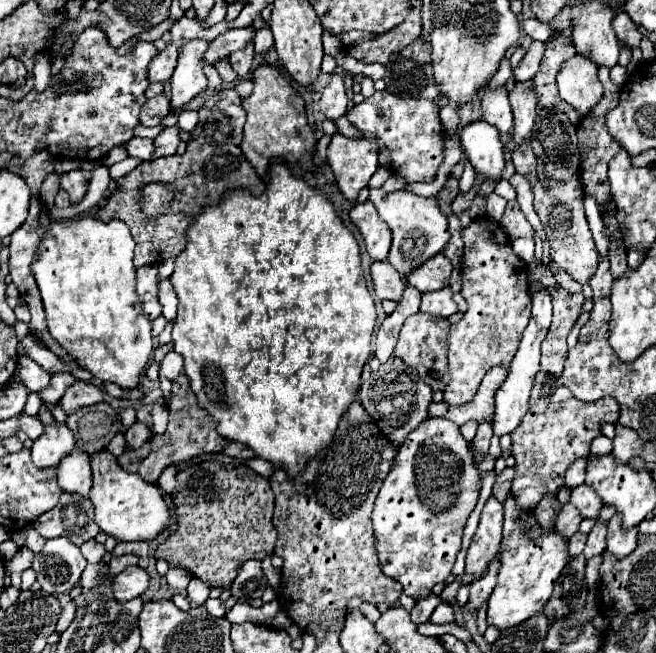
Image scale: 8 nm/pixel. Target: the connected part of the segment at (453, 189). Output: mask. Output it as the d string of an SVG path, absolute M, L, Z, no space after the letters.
M449 174L444 187L436 196L436 200L437 202L440 202L440 208L442 208L442 212L444 212L446 216L452 212L452 210L450 210L450 204L452 204L452 200L454 200L459 193L458 180L455 179L452 174Z

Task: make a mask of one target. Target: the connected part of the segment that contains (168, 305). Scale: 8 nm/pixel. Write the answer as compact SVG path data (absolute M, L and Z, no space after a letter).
M162 280L158 284L158 300L162 304L164 316L174 316L174 312L176 312L176 292L174 292L170 280Z

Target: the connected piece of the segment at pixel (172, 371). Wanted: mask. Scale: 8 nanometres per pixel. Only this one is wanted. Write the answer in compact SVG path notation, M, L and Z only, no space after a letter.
M168 352L160 362L160 378L174 380L180 372L182 372L182 356L178 356L176 352Z

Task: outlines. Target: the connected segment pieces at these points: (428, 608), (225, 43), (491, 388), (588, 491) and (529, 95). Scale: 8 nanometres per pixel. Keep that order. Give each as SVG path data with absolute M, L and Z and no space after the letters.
M430 594L428 598L422 598L422 600L418 600L416 602L416 606L422 606L422 618L420 618L420 622L428 622L428 618L430 618L430 614L434 612L434 608L440 604L442 600L436 596L436 594Z
M234 28L234 30L228 30L224 34L220 34L218 38L214 38L204 54L204 60L206 64L214 66L216 62L224 60L224 56L236 52L236 50L242 50L246 46L246 42L250 42L254 38L254 30L250 28Z
M494 368L486 374L486 378L482 380L478 394L474 396L474 400L470 404L462 404L462 406L452 406L446 402L432 402L430 404L430 418L446 418L452 420L454 424L462 426L468 420L484 420L490 418L494 414L494 396L498 392L498 388L502 386L502 382L508 376L508 368Z
M586 484L576 486L576 488L572 490L570 504L574 504L584 518L598 518L600 510L602 510L602 506L604 506L602 498L594 492L594 488L590 488L590 486L586 486Z
M532 80L528 82L516 82L514 90L510 92L510 104L514 110L514 136L512 140L516 144L524 144L530 138L530 130L536 118L536 90Z

